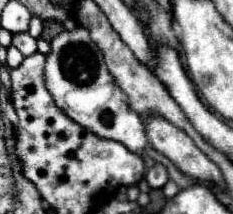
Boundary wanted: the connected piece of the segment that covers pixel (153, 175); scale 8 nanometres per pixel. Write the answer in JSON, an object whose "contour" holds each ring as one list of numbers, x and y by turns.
{"contour":[[154,165,144,175,144,179,146,179,146,183,148,183,150,189,162,189,166,185,166,181,168,181,168,173,166,173,166,169,162,165]]}

